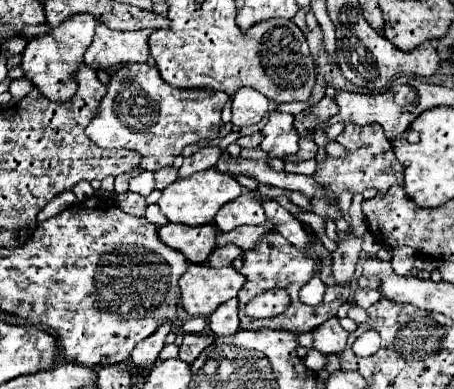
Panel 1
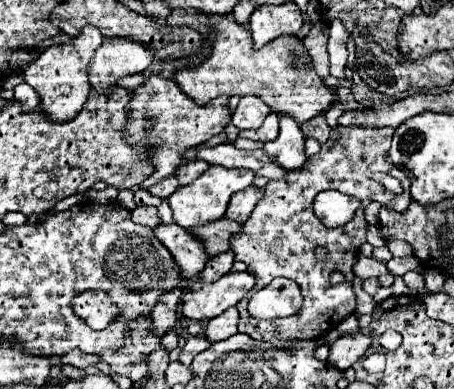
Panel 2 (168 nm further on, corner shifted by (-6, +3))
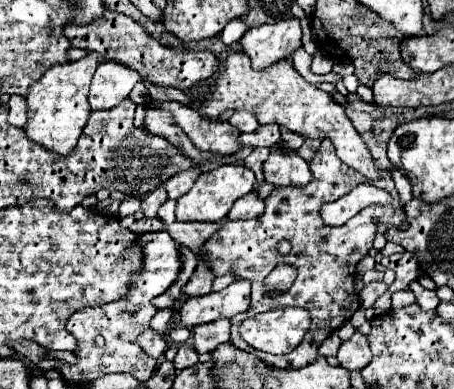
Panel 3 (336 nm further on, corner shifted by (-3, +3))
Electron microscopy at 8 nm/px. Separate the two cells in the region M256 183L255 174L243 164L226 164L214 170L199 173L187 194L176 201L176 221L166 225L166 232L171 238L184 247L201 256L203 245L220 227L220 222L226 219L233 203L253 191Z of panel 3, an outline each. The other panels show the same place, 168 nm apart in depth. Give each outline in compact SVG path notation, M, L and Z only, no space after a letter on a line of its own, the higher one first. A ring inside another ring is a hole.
M226 164L214 170L199 173L187 194L176 201L176 221L179 222L222 222L231 211L233 203L253 191L255 174L243 164Z
M174 221L166 225L166 232L171 238L184 247L201 256L203 245L212 234L215 234L220 227L220 223L210 222L179 222Z

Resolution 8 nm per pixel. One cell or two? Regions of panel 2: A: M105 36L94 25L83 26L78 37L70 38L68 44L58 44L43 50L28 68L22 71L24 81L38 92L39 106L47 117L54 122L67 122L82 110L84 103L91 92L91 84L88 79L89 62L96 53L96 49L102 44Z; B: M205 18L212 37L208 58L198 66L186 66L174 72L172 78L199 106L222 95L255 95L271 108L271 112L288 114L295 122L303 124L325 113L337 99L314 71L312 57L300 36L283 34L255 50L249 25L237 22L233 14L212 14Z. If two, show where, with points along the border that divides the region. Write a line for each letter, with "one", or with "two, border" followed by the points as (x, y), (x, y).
A: one
B: one

